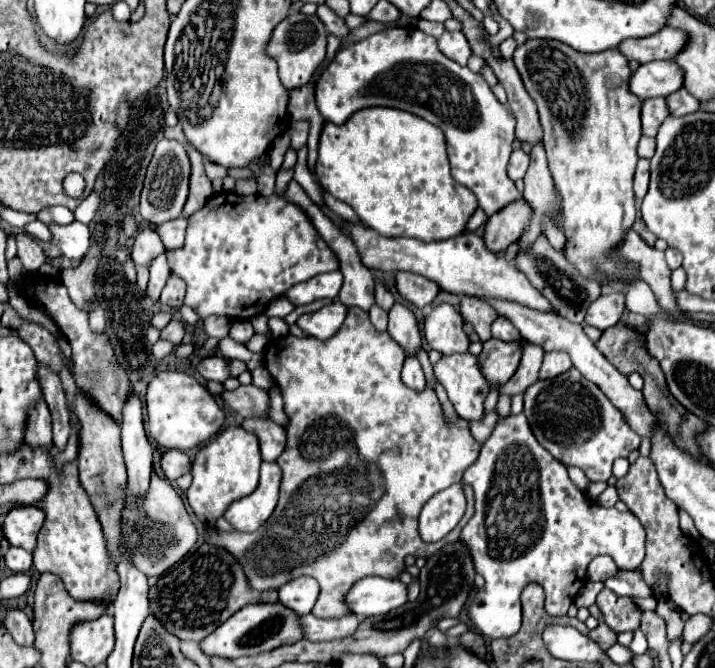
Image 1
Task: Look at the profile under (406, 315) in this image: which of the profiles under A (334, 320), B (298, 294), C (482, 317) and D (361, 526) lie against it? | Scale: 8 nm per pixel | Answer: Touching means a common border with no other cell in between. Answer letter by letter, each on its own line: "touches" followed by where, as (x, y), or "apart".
A: apart
B: apart
C: apart
D: touches (397, 342)

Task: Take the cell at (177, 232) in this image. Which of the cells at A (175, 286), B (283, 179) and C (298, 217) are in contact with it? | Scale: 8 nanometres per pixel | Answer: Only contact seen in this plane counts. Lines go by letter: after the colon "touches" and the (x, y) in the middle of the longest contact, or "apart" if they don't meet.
A: apart
B: apart
C: touches (184, 238)

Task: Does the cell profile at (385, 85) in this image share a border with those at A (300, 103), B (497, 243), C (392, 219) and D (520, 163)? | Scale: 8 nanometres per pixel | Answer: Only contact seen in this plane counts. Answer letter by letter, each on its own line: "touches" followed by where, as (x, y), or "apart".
A: touches (316, 104)
B: touches (504, 206)
C: touches (427, 122)
D: touches (506, 168)

